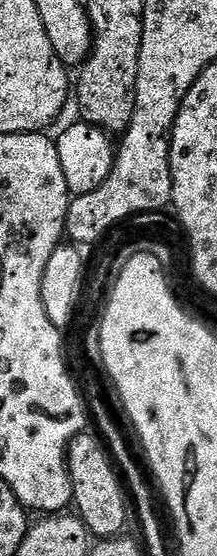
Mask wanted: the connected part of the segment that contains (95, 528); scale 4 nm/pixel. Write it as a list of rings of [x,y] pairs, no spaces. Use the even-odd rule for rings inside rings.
[[[83,434],[70,443],[68,463],[70,465],[70,481],[74,487],[72,504],[75,509],[78,507],[76,509],[77,515],[86,525],[87,533],[91,537],[114,538],[121,533],[118,531],[126,524],[127,493],[124,491],[123,481],[108,455],[103,441],[98,436],[97,438],[89,436],[89,434]],[[118,478],[120,481],[118,481]],[[122,488],[124,493],[122,493]]]

